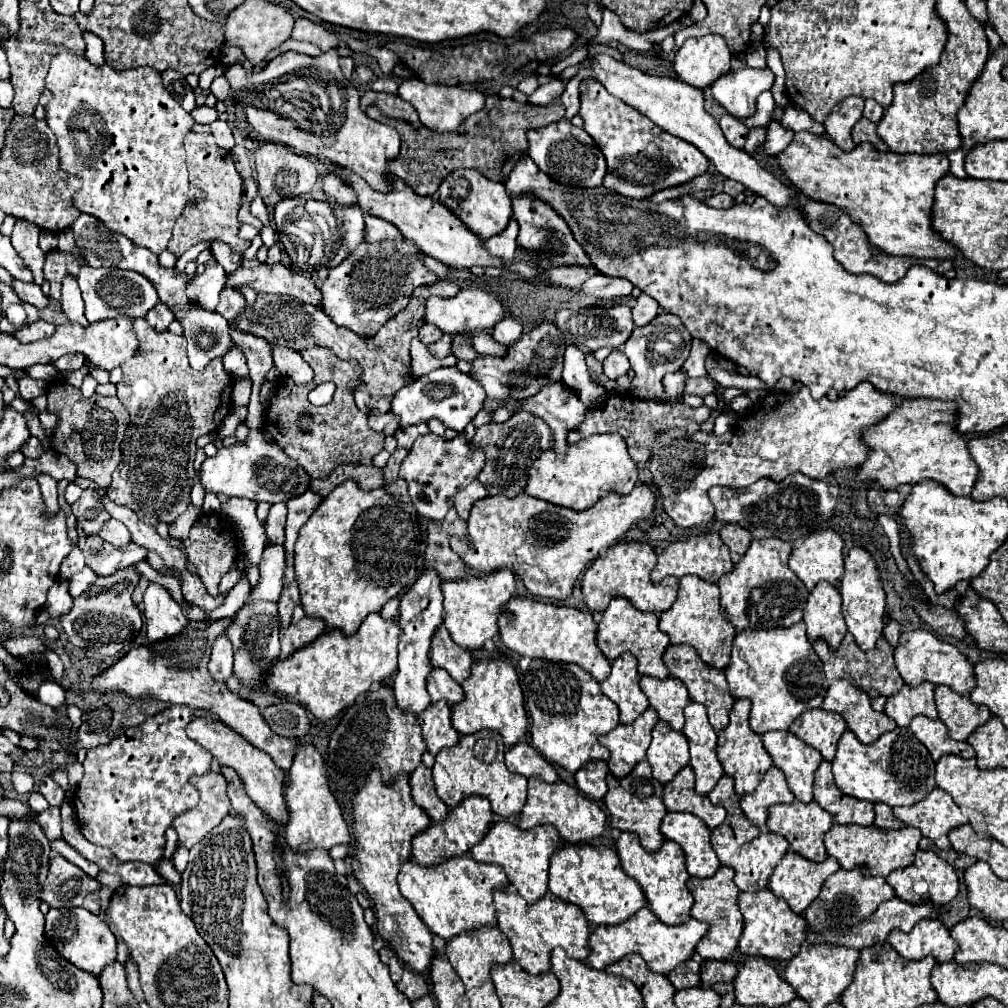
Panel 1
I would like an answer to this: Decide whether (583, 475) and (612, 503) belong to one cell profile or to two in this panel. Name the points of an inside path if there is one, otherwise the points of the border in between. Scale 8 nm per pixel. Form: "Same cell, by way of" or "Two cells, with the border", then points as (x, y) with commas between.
Two cells, with the border (524, 493), (541, 500), (546, 500), (554, 505), (581, 511), (592, 508), (609, 492), (616, 492), (620, 495), (631, 493), (631, 490), (640, 482)

